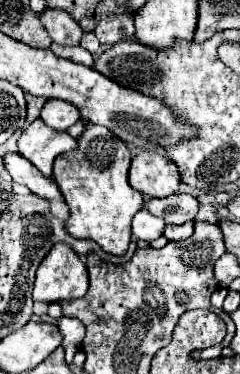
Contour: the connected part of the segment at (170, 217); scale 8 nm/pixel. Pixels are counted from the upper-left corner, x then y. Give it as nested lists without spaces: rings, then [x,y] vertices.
[[[172,194],[166,198],[152,198],[144,204],[144,210],[164,218],[168,224],[184,224],[194,220],[198,206],[198,200],[190,194]]]

